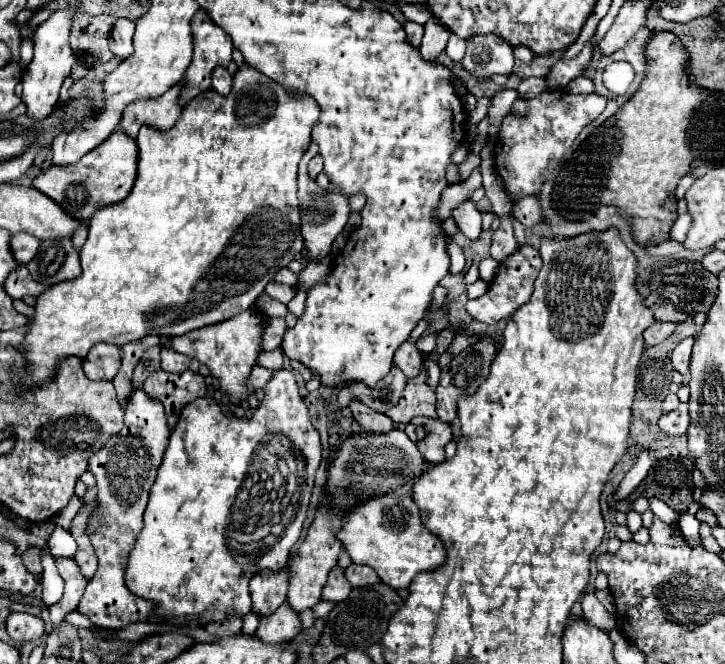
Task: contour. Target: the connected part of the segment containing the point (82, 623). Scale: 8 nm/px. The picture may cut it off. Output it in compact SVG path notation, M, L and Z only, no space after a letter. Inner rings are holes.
M77 610L69 612L65 618L68 622L70 622L70 624L77 628L92 630L95 627L95 625L90 621L88 617L80 614Z

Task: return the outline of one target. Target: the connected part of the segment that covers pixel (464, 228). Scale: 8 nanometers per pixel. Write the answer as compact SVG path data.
M472 200L462 202L452 210L452 218L458 224L460 232L466 234L470 240L476 240L480 236L480 224L482 224L482 214L476 210Z

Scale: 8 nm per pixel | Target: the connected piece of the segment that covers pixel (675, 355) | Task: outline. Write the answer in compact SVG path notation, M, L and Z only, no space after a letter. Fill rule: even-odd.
M684 338L684 340L674 348L674 352L672 352L672 356L670 356L674 370L678 370L680 374L686 374L686 372L688 372L688 362L690 362L692 344L694 344L694 338Z

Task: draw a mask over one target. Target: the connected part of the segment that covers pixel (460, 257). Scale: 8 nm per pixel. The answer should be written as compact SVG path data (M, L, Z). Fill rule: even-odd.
M446 240L446 250L450 254L450 272L452 274L462 272L462 268L464 268L464 252L462 252L462 248L456 242Z

